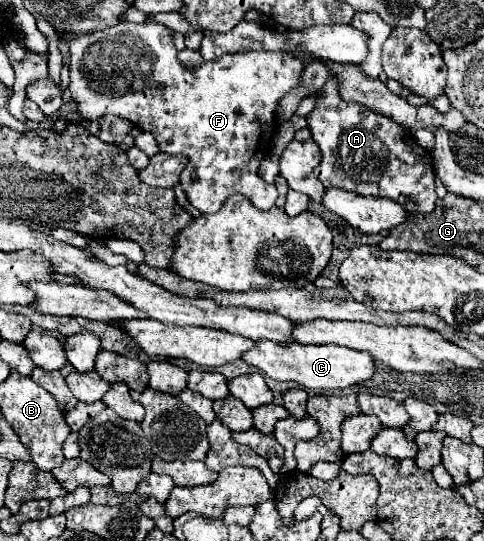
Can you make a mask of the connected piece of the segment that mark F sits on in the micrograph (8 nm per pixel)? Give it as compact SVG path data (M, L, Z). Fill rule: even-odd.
M118 23L114 27L106 27L102 31L96 31L96 33L86 33L86 35L78 35L76 39L70 41L70 93L74 97L74 101L78 103L78 113L84 117L84 119L98 119L106 113L112 113L112 115L118 115L126 121L130 121L132 125L140 127L142 131L148 131L154 135L154 139L158 141L160 145L160 151L164 153L182 153L190 159L190 163L186 165L186 169L182 171L182 177L180 177L180 185L188 197L188 201L204 215L210 215L210 213L218 213L218 209L226 203L226 199L234 193L238 195L244 195L248 201L252 201L252 205L260 211L268 211L274 207L276 199L278 199L278 191L274 185L268 185L266 181L260 179L258 175L258 165L260 161L268 155L264 153L268 147L270 147L270 141L272 141L272 135L276 133L276 127L278 127L278 119L276 119L276 107L278 107L278 101L294 87L300 85L302 81L302 69L304 69L304 63L300 57L296 55L290 55L290 53L278 53L278 51L244 51L244 53L236 53L236 55L224 55L216 61L208 61L208 63L202 63L198 69L194 71L188 71L182 67L182 63L178 61L178 51L176 47L172 45L172 29L164 27L164 25L158 25L158 23Z

